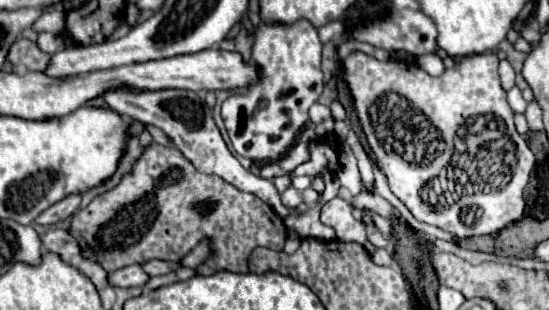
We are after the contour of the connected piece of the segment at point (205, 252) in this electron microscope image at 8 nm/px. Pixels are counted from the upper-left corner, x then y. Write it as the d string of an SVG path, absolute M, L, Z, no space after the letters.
M205 239L205 241L201 241L185 259L181 259L181 263L183 263L185 267L195 269L195 267L199 267L209 255L211 255L211 243L209 243L209 239Z

